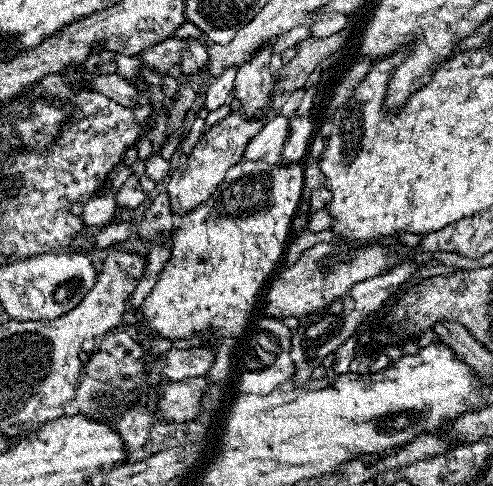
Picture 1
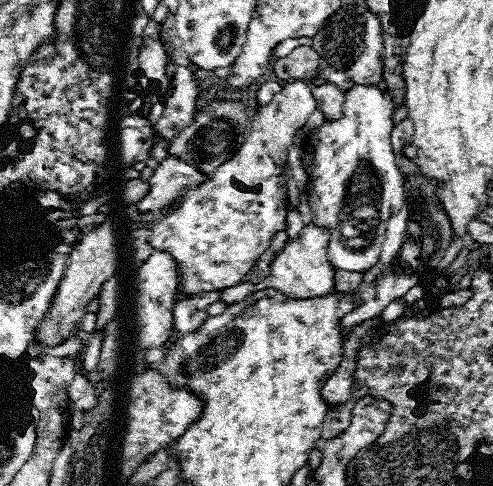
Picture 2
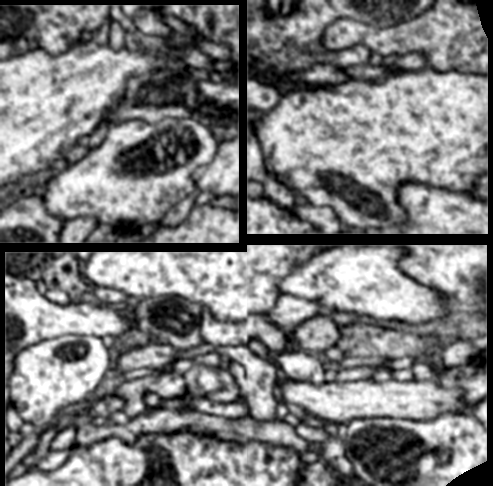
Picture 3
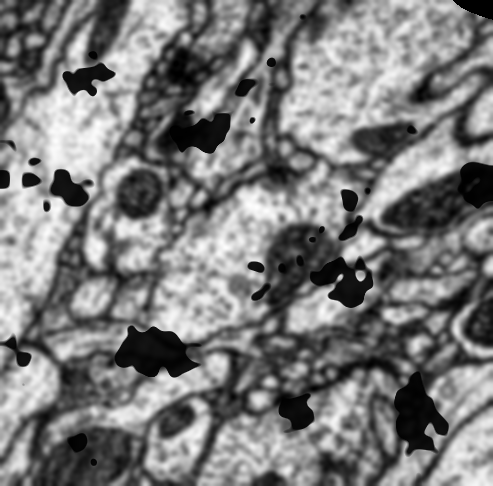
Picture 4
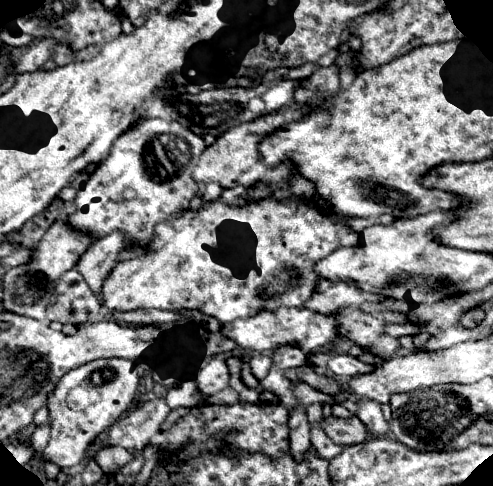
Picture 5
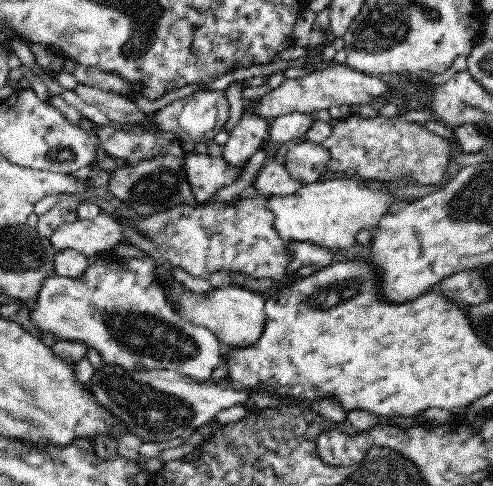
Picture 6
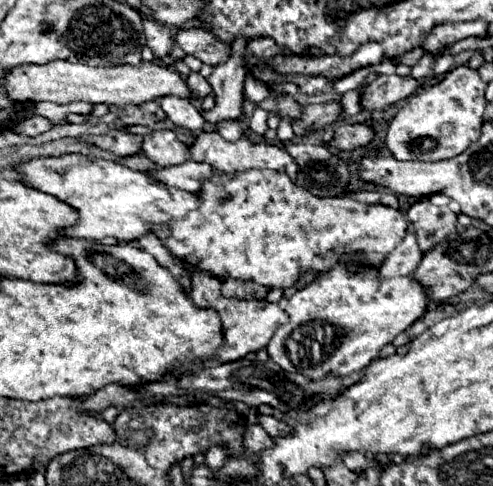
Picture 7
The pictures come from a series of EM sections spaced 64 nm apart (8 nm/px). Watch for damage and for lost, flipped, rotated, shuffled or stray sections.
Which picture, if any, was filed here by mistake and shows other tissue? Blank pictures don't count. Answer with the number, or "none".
none

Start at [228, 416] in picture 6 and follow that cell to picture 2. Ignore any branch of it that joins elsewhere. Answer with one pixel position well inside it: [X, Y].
[394, 312]

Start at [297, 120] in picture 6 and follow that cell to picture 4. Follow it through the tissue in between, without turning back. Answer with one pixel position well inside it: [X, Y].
[396, 314]

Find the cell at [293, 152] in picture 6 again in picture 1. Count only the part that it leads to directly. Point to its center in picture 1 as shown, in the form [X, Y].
[254, 83]

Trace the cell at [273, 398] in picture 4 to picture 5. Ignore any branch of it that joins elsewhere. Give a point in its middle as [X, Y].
[186, 393]

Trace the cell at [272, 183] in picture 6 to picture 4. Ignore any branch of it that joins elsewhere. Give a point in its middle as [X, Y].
[357, 242]

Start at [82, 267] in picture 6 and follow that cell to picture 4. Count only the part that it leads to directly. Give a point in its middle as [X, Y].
[133, 293]

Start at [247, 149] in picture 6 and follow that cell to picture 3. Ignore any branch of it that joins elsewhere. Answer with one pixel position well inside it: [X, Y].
[258, 376]

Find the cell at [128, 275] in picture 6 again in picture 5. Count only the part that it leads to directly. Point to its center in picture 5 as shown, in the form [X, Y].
[125, 191]

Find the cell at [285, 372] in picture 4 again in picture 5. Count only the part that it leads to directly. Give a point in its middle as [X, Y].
[215, 375]

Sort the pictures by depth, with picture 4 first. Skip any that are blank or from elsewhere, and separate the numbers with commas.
4, 1, 5, 7, 3, 2, 6

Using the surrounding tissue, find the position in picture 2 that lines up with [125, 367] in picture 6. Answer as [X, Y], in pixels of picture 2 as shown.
[401, 188]

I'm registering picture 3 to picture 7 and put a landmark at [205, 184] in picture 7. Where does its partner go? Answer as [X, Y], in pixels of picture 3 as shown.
[283, 303]

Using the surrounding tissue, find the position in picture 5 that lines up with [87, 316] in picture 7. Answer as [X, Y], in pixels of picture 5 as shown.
[386, 137]

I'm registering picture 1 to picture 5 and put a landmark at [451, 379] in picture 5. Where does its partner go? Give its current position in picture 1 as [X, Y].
[270, 6]

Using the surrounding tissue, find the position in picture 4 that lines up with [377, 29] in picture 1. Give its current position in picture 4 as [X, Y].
[473, 120]

